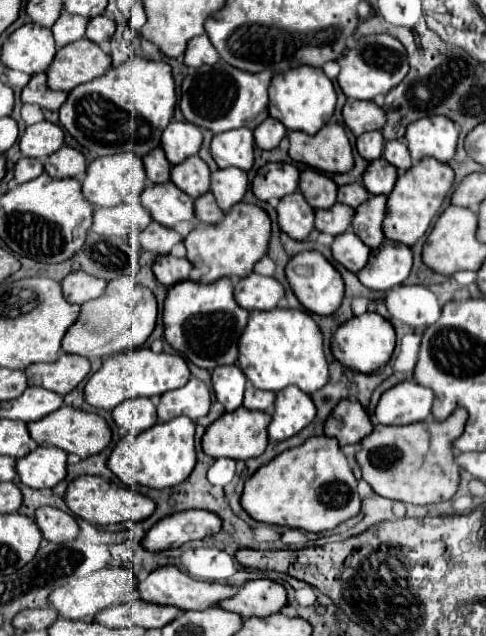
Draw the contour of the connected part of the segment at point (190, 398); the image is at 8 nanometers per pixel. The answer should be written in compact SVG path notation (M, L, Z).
M191 378L183 388L169 390L161 396L157 414L159 422L169 422L177 416L189 416L193 422L209 414L211 392L203 380Z

